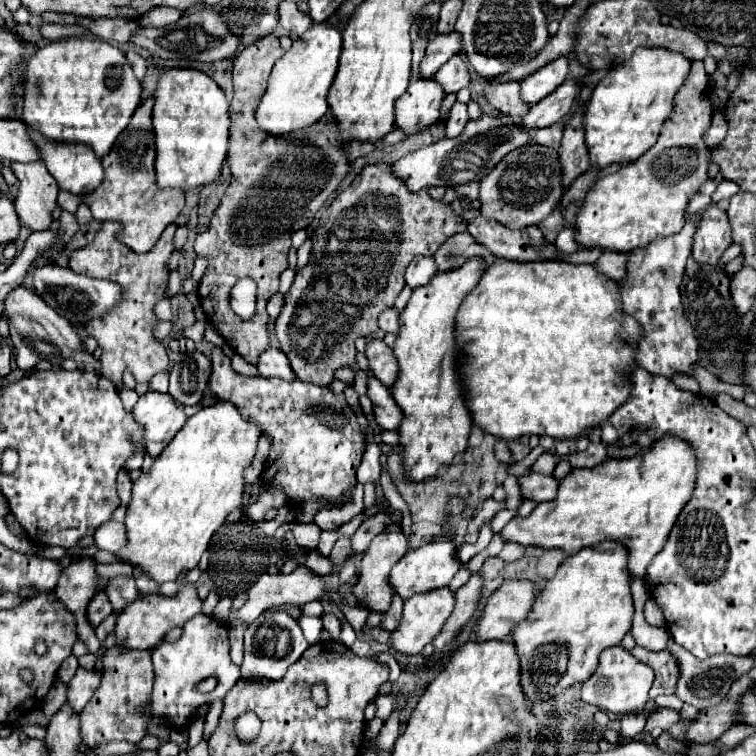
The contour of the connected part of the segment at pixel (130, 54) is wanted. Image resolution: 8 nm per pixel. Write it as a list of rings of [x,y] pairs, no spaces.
[[[129,49],[129,51],[127,51],[127,61],[131,63],[131,67],[133,67],[135,75],[137,75],[139,79],[143,79],[143,77],[145,77],[145,69],[147,69],[147,63],[145,63],[145,59],[143,59],[143,57],[141,57],[137,51]]]

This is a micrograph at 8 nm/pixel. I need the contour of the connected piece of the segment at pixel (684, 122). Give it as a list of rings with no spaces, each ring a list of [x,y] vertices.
[[[693,61],[687,81],[677,91],[673,111],[661,127],[659,141],[637,161],[599,179],[587,193],[573,227],[579,247],[629,253],[651,241],[665,239],[683,227],[689,197],[707,181],[711,153],[703,141],[703,133],[711,125],[707,87],[703,61]]]

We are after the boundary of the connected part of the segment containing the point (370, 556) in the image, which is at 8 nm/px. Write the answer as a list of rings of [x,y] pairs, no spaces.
[[[389,525],[383,533],[379,533],[369,549],[365,551],[363,555],[363,561],[361,561],[361,567],[357,571],[359,579],[353,587],[353,595],[357,597],[357,601],[361,605],[365,605],[369,611],[375,611],[375,613],[385,613],[385,609],[389,609],[389,603],[393,599],[393,591],[389,589],[387,585],[387,577],[389,577],[389,569],[407,553],[409,549],[409,543],[407,543],[407,537],[403,533],[403,529],[399,525]]]

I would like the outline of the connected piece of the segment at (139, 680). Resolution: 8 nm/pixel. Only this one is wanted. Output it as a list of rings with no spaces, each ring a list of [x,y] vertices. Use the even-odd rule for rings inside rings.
[[[111,647],[105,657],[105,673],[101,677],[101,685],[95,691],[93,699],[87,703],[87,707],[81,711],[79,719],[81,719],[81,739],[85,743],[87,749],[95,749],[103,743],[111,743],[111,741],[131,741],[137,743],[145,737],[147,733],[147,721],[149,721],[149,693],[153,689],[153,665],[151,665],[151,653],[149,651],[127,651],[121,647]],[[137,709],[143,711],[143,715],[137,713]]]

